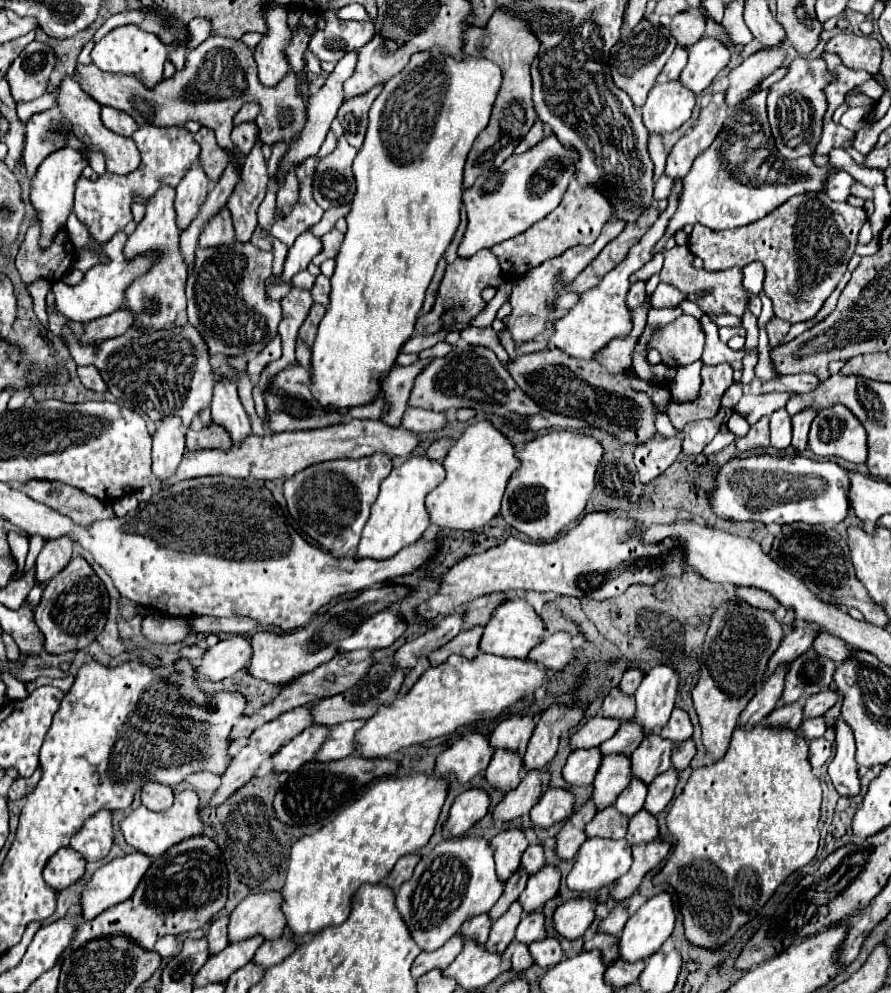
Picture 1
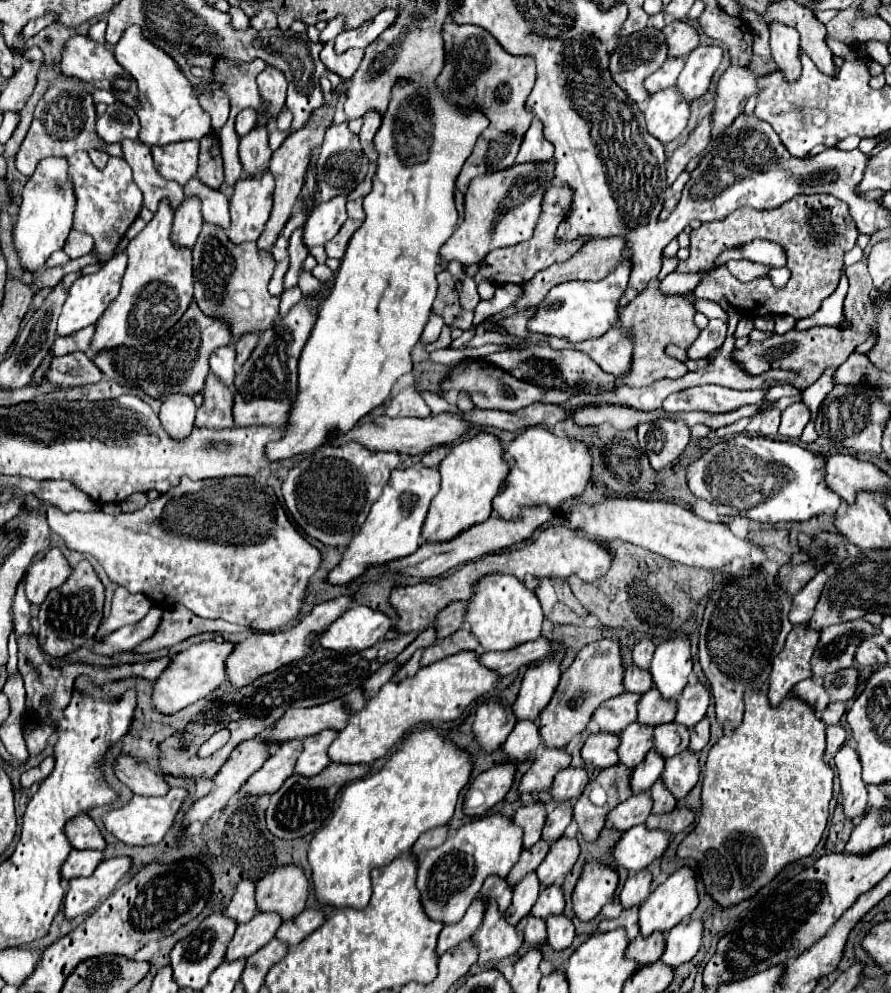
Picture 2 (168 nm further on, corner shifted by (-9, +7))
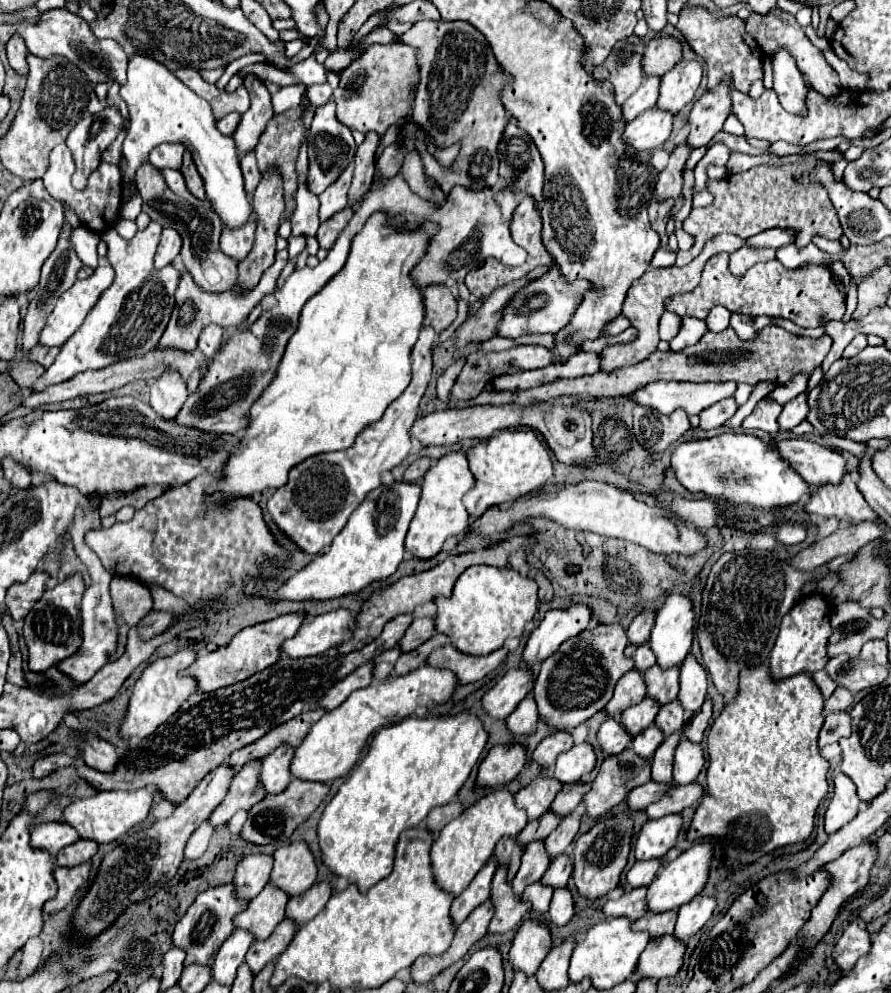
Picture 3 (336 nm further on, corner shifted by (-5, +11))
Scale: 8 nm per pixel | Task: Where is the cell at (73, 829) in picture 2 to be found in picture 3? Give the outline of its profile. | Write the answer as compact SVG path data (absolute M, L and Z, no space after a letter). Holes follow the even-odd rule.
M45 822L45 824L37 824L33 828L33 832L31 832L31 838L33 838L33 846L35 848L45 848L53 856L61 848L65 848L65 846L81 840L79 832L73 830L71 824L67 824L67 822Z

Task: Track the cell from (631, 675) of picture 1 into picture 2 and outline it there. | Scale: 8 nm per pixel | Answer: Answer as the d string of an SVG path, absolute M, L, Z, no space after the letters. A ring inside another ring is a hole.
M641 638L641 640L633 646L633 662L635 662L639 668L649 668L651 658L653 658L653 652L655 652L655 644L653 644L649 638Z

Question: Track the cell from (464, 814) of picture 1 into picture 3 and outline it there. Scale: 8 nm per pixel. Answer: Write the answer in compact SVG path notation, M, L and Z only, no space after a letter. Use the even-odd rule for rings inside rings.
M519 744L495 746L483 758L477 770L477 788L507 786L525 766L525 748Z

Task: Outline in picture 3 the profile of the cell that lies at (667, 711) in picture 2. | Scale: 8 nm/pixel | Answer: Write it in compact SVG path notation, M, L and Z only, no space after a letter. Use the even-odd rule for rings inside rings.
M655 666L653 670L647 670L645 684L647 696L659 706L665 706L679 694L679 670L659 670L659 666Z

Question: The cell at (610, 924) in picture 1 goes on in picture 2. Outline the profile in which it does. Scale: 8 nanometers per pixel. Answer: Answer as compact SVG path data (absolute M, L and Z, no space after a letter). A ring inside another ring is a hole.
M641 870L637 874L631 874L621 890L623 908L631 908L631 906L641 904L651 894L651 882L653 882L653 876L649 870Z

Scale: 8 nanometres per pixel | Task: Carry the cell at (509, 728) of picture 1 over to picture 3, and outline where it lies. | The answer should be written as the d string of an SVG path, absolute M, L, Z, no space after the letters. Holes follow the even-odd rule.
M583 604L569 606L567 610L549 610L527 640L523 650L523 664L537 672L543 660L553 656L565 640L581 634L589 622L591 610Z

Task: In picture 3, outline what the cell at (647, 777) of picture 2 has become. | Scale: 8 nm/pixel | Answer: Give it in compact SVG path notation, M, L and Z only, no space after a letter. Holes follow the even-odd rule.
M651 724L647 730L643 730L643 734L639 734L635 740L633 740L633 750L635 754L639 754L641 758L645 760L651 760L655 750L661 746L663 742L663 736L659 734L659 730L655 730L655 726Z

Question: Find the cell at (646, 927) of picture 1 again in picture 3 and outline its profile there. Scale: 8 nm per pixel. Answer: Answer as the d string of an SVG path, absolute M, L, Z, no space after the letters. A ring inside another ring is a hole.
M695 844L689 850L685 850L683 854L679 854L671 864L665 864L647 890L649 912L661 914L667 910L679 910L683 904L691 902L695 898L695 894L699 894L707 882L711 854L713 854L711 844Z

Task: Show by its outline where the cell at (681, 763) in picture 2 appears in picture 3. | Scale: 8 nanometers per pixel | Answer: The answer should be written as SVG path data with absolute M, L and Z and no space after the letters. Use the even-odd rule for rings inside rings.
M681 738L679 746L675 748L675 762L673 762L673 778L675 784L691 784L705 764L701 744L693 744L687 738Z

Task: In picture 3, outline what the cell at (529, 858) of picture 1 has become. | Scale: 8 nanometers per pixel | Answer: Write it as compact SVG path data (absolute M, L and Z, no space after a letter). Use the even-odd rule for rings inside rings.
M577 782L577 784L563 784L563 788L557 792L557 796L555 796L553 804L551 804L553 814L557 814L561 818L571 814L577 808L577 804L581 802L581 798L583 798L583 794L587 790L589 790L589 784L581 784L581 782Z

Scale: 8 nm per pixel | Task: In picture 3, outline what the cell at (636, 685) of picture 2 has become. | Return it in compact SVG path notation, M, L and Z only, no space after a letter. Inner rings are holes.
M643 644L643 646L627 646L625 652L635 662L635 670L639 670L641 674L645 674L645 670L649 670L651 666L655 666L655 656L651 654L649 644Z

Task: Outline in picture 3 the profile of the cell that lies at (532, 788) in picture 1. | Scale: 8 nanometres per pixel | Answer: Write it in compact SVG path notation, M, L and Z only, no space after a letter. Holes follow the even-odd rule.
M551 734L545 740L541 740L541 744L535 748L533 752L533 762L537 762L541 768L549 768L555 764L557 756L565 750L569 750L573 746L573 738L571 734Z

